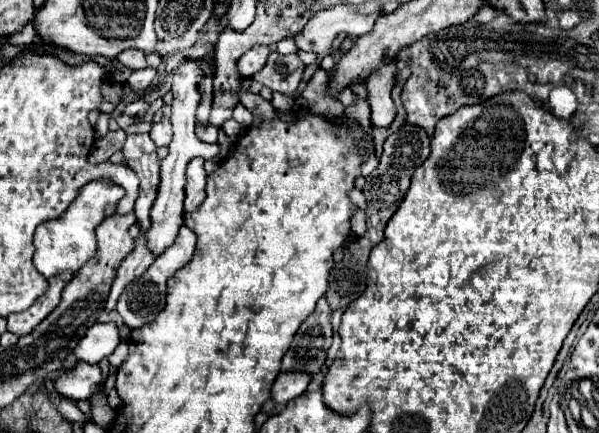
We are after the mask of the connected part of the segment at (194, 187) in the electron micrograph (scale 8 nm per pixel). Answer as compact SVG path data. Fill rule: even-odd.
M196 157L190 161L186 169L186 201L184 201L184 213L192 213L200 207L200 203L206 197L206 171L204 171L204 159Z

